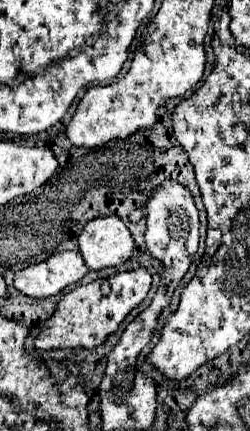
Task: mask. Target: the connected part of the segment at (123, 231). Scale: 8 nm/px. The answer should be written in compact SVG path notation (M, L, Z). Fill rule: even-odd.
M115 215L91 219L79 235L79 251L87 269L117 267L131 257L133 247L129 229Z

